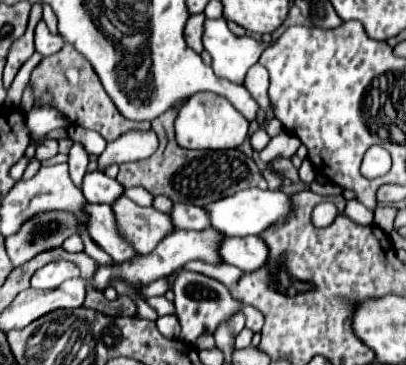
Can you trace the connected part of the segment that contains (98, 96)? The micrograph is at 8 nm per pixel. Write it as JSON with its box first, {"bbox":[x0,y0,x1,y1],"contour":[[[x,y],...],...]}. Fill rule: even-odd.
{"bbox":[32,44,150,140],"contour":[[[64,44],[60,52],[44,58],[36,70],[32,72],[32,92],[34,92],[34,100],[38,102],[42,98],[44,92],[48,92],[52,96],[52,104],[58,112],[62,112],[72,124],[76,126],[82,126],[82,128],[90,128],[90,130],[96,130],[104,140],[116,140],[120,134],[124,134],[126,130],[130,128],[150,128],[150,122],[136,122],[136,120],[128,120],[124,118],[114,102],[108,98],[108,94],[104,94],[104,88],[100,86],[100,80],[96,78],[96,72],[92,70],[90,62],[82,58],[80,52],[74,50],[72,44]],[[68,66],[76,66],[80,70],[80,82],[78,86],[70,86],[68,80],[64,78],[64,70]]]}

